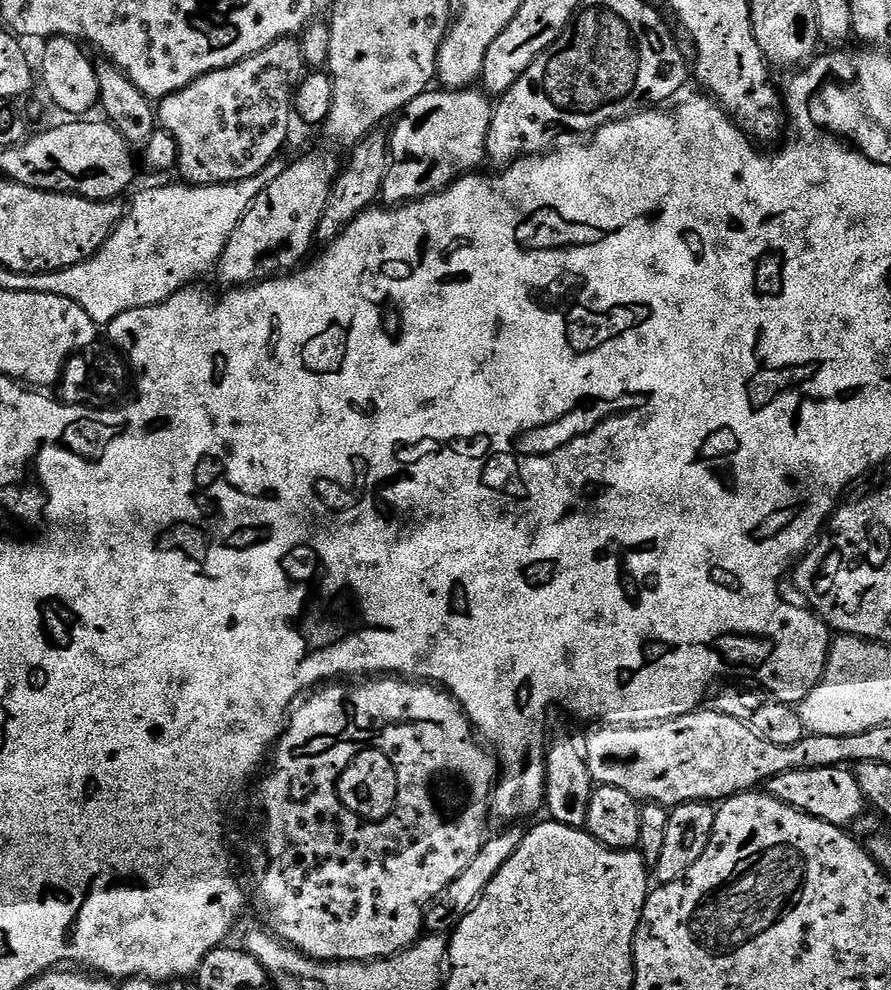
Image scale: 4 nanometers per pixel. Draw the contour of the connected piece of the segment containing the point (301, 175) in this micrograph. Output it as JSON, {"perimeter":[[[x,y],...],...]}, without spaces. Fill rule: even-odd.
{"perimeter":[[[312,152],[285,166],[282,174],[254,198],[248,213],[242,222],[238,222],[218,265],[218,273],[228,286],[271,280],[305,263],[307,252],[316,240],[318,222],[322,222],[326,202],[330,202],[332,183],[341,167],[341,161],[336,161],[330,153]]]}

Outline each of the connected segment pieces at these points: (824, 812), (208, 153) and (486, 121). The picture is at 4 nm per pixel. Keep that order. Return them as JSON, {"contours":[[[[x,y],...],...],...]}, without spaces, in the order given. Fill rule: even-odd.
{"contours":[[[[841,766],[839,768],[819,768],[818,770],[790,770],[786,774],[778,774],[769,780],[766,785],[769,796],[773,796],[778,802],[782,802],[791,808],[797,808],[799,812],[810,814],[822,822],[830,822],[834,826],[848,830],[851,824],[863,814],[866,809],[866,801],[862,790],[858,790],[856,773],[851,767]]],[[[289,38],[266,46],[264,52],[256,52],[234,66],[214,70],[190,82],[190,86],[165,96],[158,104],[158,124],[163,131],[172,135],[180,147],[176,159],[179,179],[189,186],[203,186],[229,184],[259,174],[271,160],[281,155],[280,151],[288,140],[292,120],[294,124],[296,90],[305,75],[306,65],[300,41]]],[[[476,86],[436,91],[429,90],[414,98],[414,102],[410,102],[395,121],[396,129],[391,129],[388,141],[388,173],[382,193],[385,205],[399,206],[432,196],[444,188],[449,188],[460,177],[475,173],[479,169],[476,167],[482,162],[485,163],[493,101]]]]}

